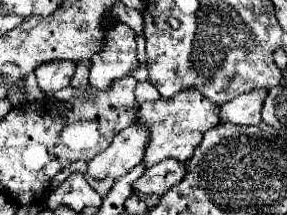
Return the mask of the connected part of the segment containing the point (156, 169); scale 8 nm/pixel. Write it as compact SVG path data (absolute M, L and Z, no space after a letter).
M163 160L157 166L151 166L151 170L145 170L145 174L131 184L131 190L143 196L163 196L179 180L183 180L183 164L175 160Z

